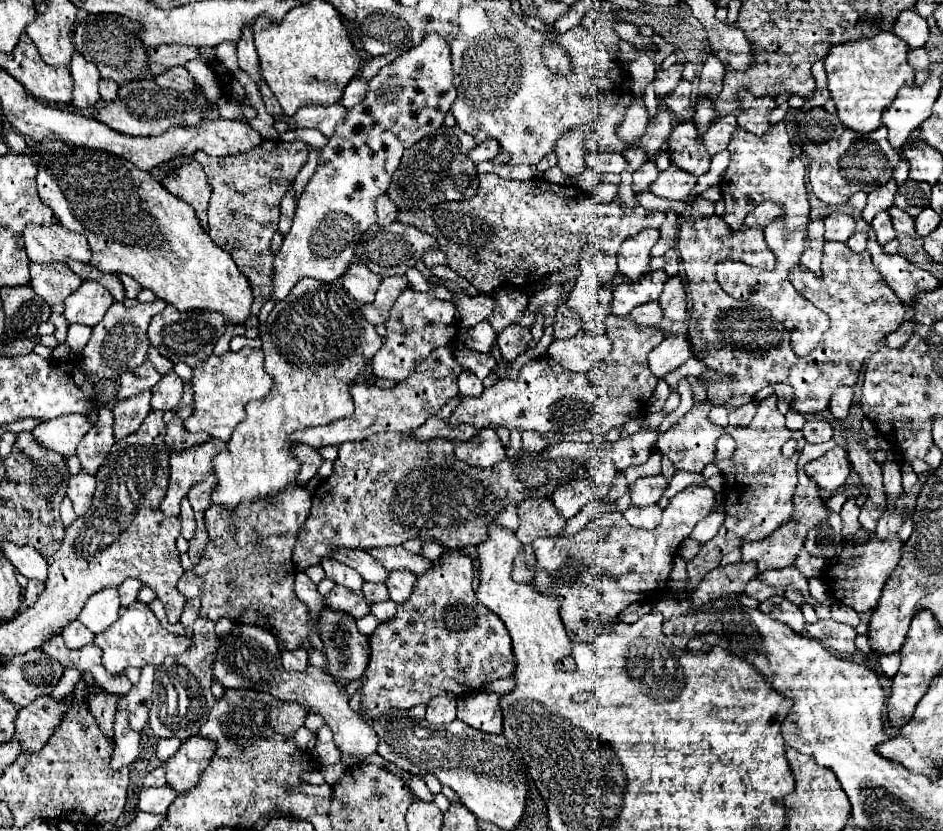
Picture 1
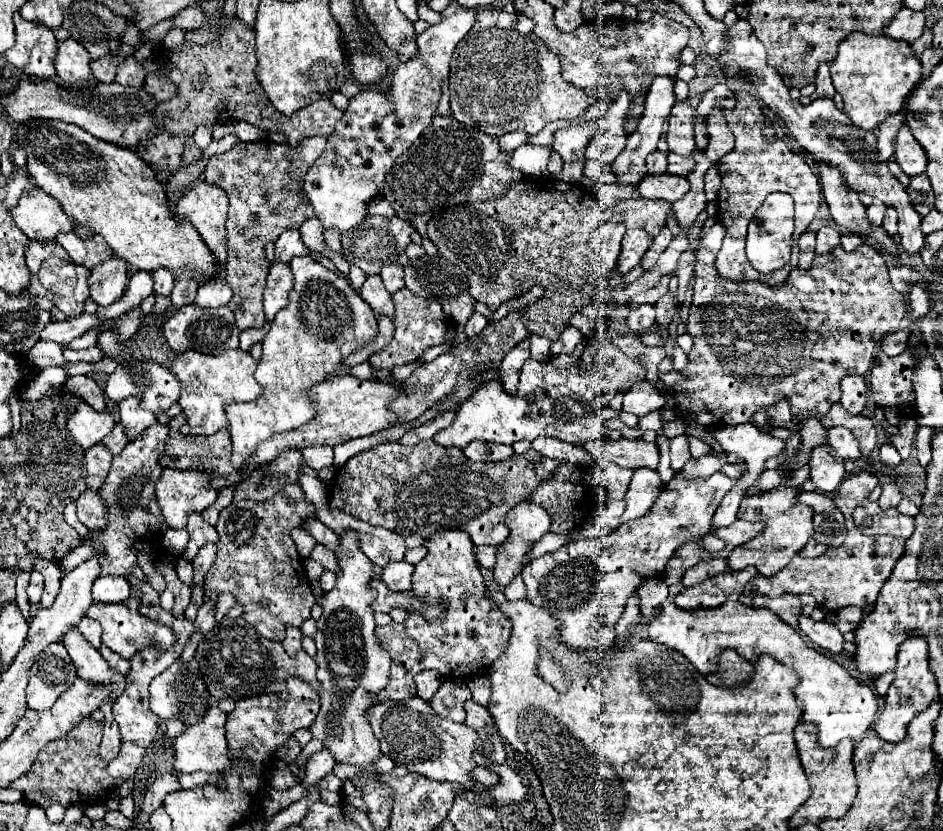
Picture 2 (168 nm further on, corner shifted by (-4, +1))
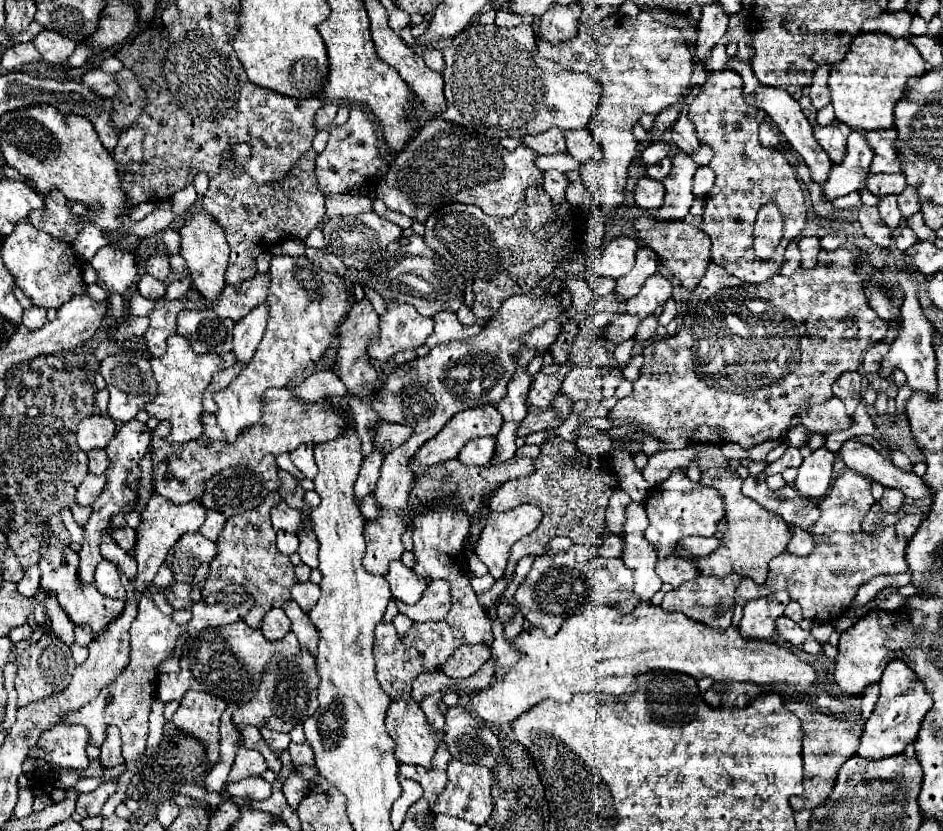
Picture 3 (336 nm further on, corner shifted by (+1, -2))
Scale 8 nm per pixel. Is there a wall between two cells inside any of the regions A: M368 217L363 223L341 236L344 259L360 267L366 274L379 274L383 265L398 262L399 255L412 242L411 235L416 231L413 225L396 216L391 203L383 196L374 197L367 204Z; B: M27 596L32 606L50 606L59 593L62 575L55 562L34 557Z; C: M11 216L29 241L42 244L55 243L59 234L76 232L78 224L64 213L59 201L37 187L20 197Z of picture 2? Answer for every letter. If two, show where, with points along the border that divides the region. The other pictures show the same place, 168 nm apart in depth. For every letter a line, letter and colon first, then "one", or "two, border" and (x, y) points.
A: two, border (368, 216), (379, 215), (387, 218), (395, 216)
B: two, border (32, 570), (36, 570), (43, 577), (39, 605)
C: one

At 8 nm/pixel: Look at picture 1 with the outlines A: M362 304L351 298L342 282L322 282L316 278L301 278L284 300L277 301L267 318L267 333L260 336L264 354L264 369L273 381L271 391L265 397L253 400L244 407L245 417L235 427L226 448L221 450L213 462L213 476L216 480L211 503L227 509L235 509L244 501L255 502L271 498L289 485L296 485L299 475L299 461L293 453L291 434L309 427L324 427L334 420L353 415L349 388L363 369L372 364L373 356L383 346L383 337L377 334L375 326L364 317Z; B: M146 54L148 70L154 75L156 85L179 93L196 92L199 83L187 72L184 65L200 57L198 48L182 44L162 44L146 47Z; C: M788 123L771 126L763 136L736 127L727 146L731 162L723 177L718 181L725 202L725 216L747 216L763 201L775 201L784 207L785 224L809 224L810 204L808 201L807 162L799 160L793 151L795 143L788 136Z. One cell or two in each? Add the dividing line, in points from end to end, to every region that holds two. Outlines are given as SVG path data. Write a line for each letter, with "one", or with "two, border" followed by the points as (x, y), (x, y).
A: one
B: two, border (183, 66), (173, 65), (154, 77)
C: one

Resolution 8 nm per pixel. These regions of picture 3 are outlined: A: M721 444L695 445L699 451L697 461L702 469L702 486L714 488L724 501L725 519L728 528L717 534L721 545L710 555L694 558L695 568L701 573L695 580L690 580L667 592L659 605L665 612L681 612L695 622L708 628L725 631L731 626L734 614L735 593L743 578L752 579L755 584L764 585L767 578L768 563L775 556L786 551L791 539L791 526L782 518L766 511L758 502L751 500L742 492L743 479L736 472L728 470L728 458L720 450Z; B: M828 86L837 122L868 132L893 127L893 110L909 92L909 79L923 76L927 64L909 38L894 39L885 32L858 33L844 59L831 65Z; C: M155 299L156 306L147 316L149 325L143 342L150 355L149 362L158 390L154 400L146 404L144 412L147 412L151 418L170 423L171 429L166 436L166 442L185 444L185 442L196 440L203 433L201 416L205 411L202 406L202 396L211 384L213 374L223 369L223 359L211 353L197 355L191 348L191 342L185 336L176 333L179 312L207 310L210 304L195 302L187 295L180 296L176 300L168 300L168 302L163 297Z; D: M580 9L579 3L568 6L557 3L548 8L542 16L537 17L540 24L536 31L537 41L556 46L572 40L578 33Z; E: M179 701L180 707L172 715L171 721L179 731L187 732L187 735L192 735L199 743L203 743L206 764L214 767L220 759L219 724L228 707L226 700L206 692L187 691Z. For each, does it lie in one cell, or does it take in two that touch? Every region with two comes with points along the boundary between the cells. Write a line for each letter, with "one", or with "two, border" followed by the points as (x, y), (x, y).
A: two, border (701, 575), (722, 577), (735, 572), (743, 576)
B: one
C: two, border (176, 333), (166, 340), (165, 351), (162, 355), (150, 356)
D: one
E: one

